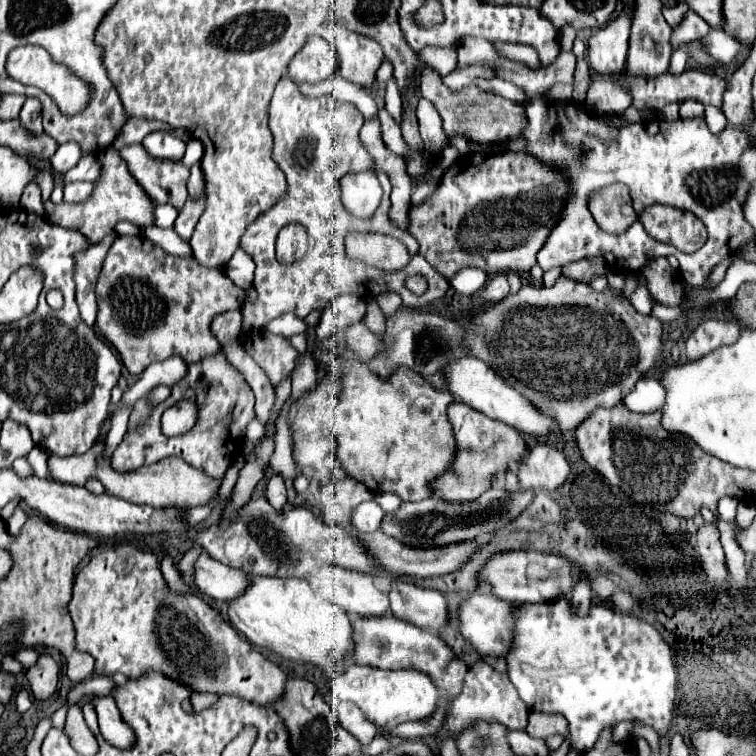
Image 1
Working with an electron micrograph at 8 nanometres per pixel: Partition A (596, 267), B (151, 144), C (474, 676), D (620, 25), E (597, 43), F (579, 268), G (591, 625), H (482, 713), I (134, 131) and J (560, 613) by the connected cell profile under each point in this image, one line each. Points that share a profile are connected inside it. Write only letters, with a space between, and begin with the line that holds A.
A F
B
C H
D E
G J
I

